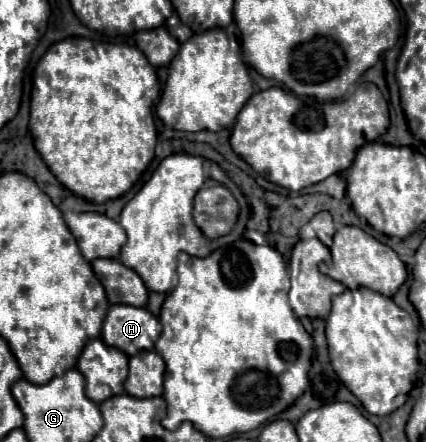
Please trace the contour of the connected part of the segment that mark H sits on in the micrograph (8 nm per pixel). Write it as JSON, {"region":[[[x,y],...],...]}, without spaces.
{"region":[[[128,304],[110,306],[102,328],[102,340],[108,346],[120,348],[128,356],[136,356],[142,350],[152,350],[158,338],[160,322],[150,310]]]}

